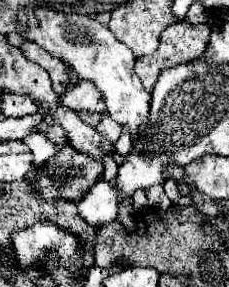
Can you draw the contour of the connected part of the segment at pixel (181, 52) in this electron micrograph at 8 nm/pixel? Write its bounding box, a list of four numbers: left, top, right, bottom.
[136,21,212,91]

